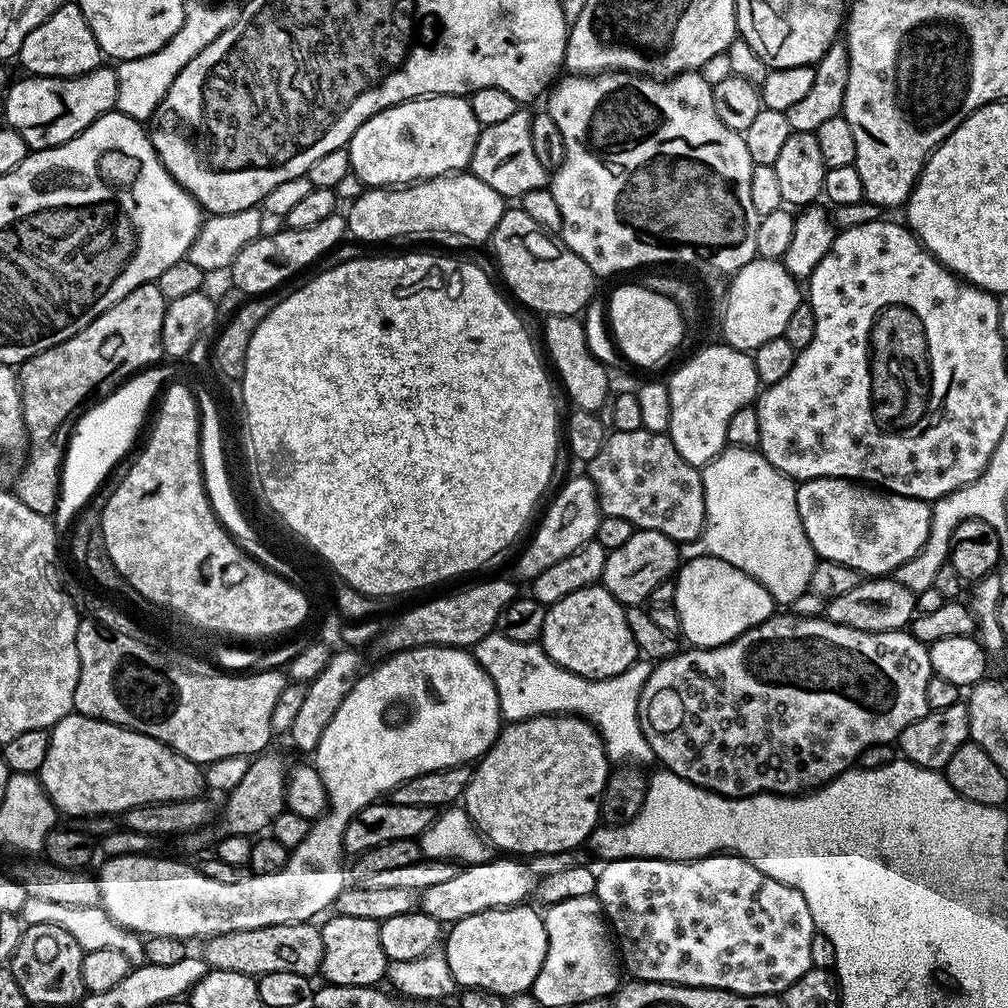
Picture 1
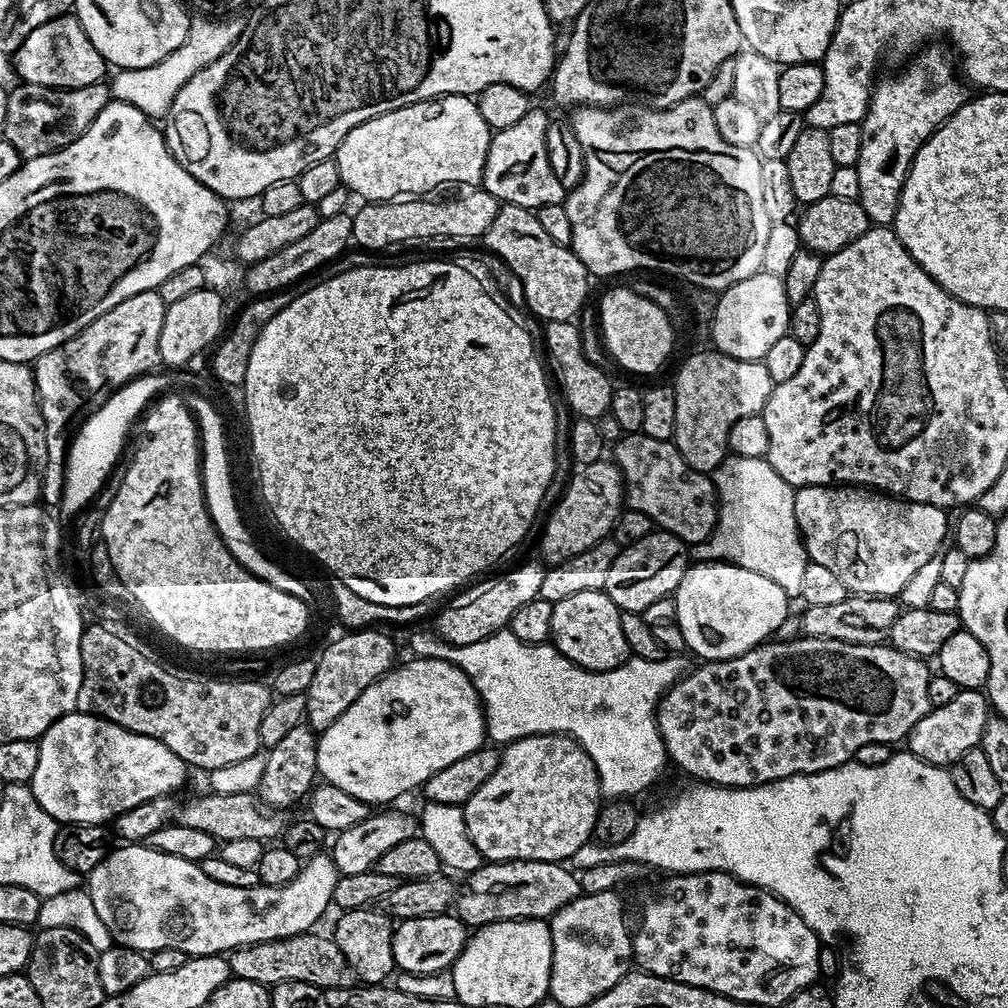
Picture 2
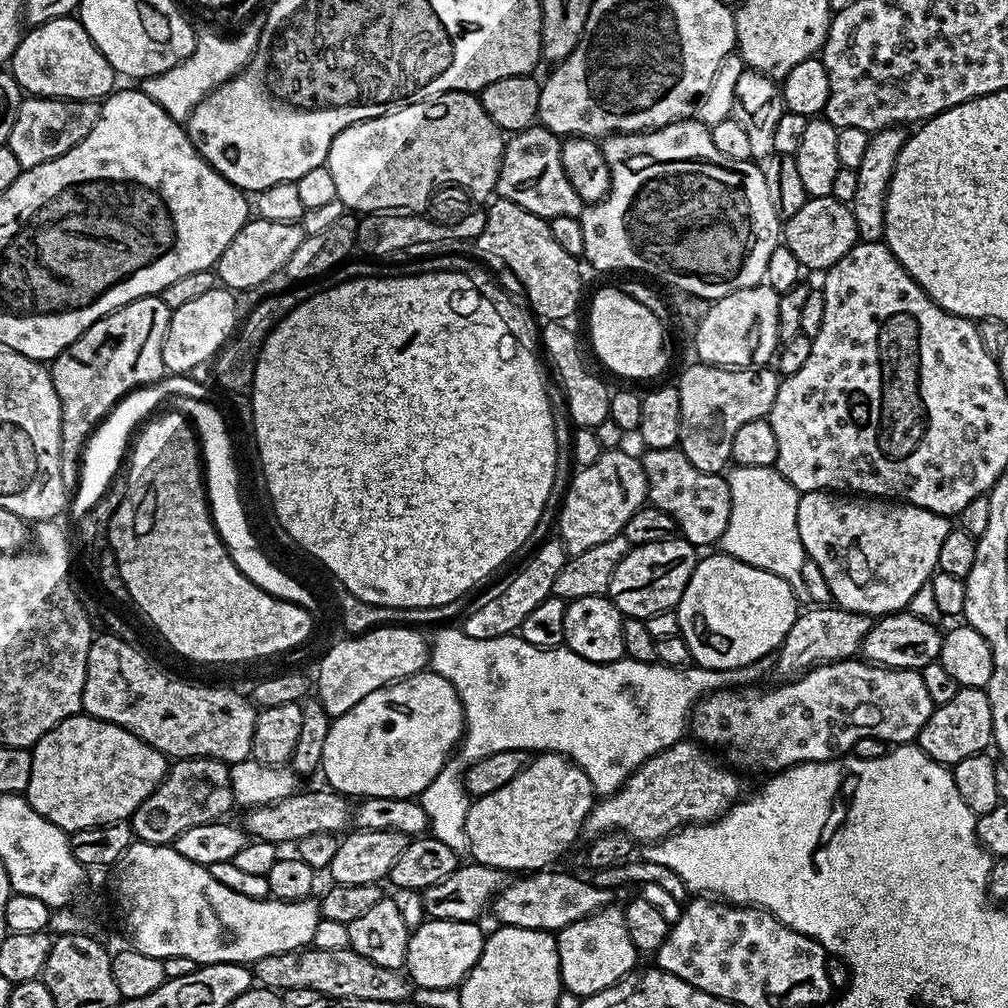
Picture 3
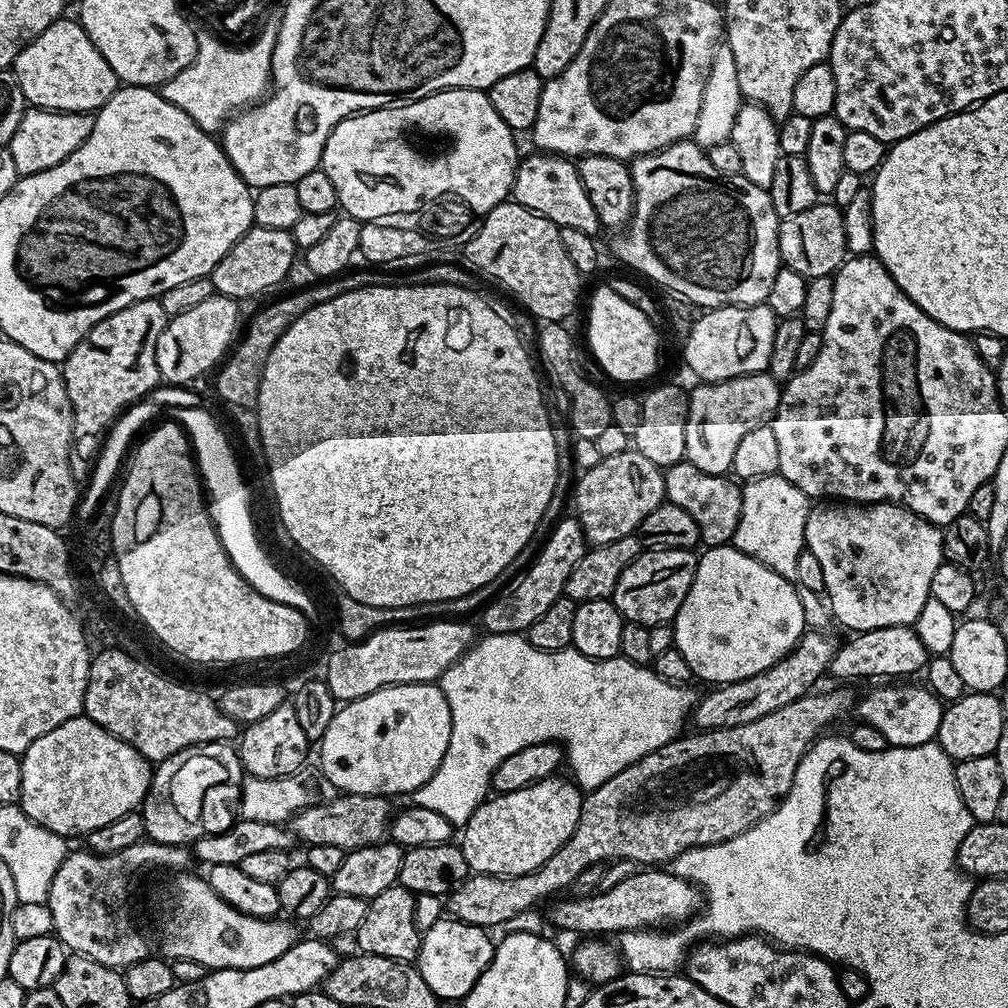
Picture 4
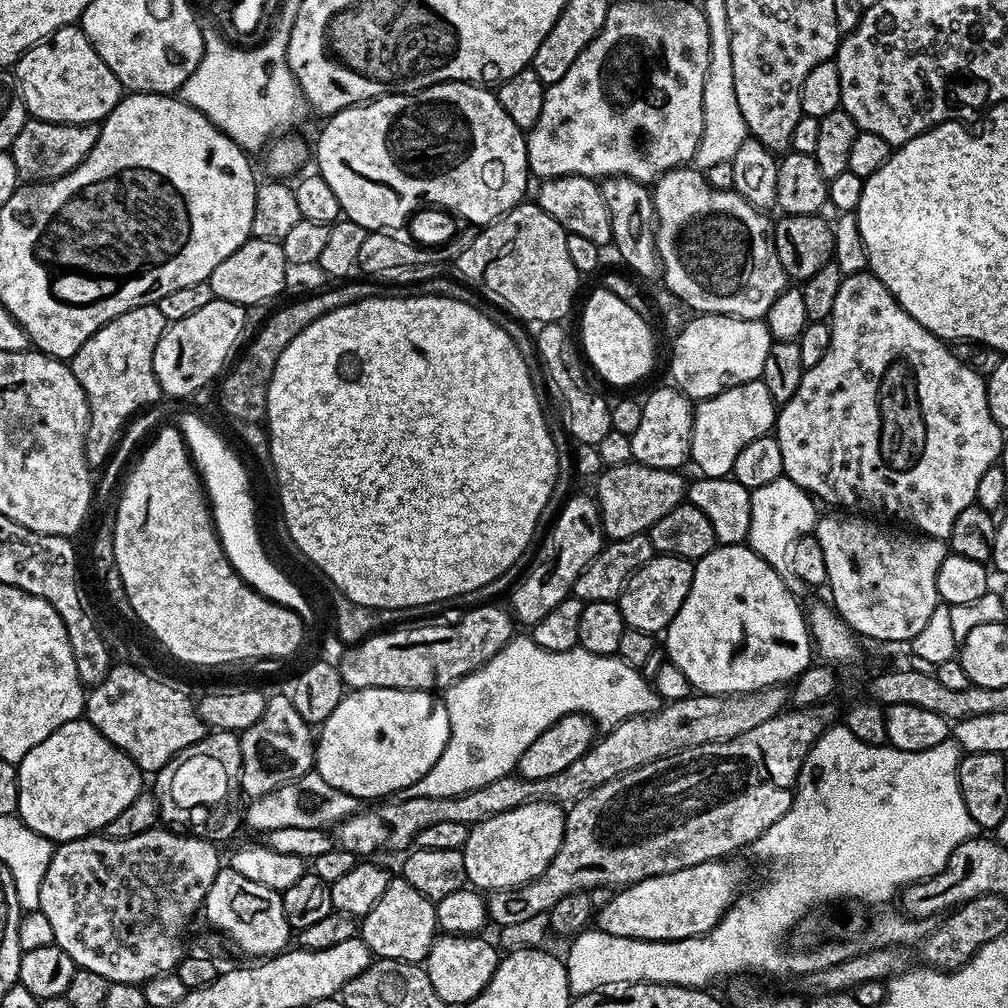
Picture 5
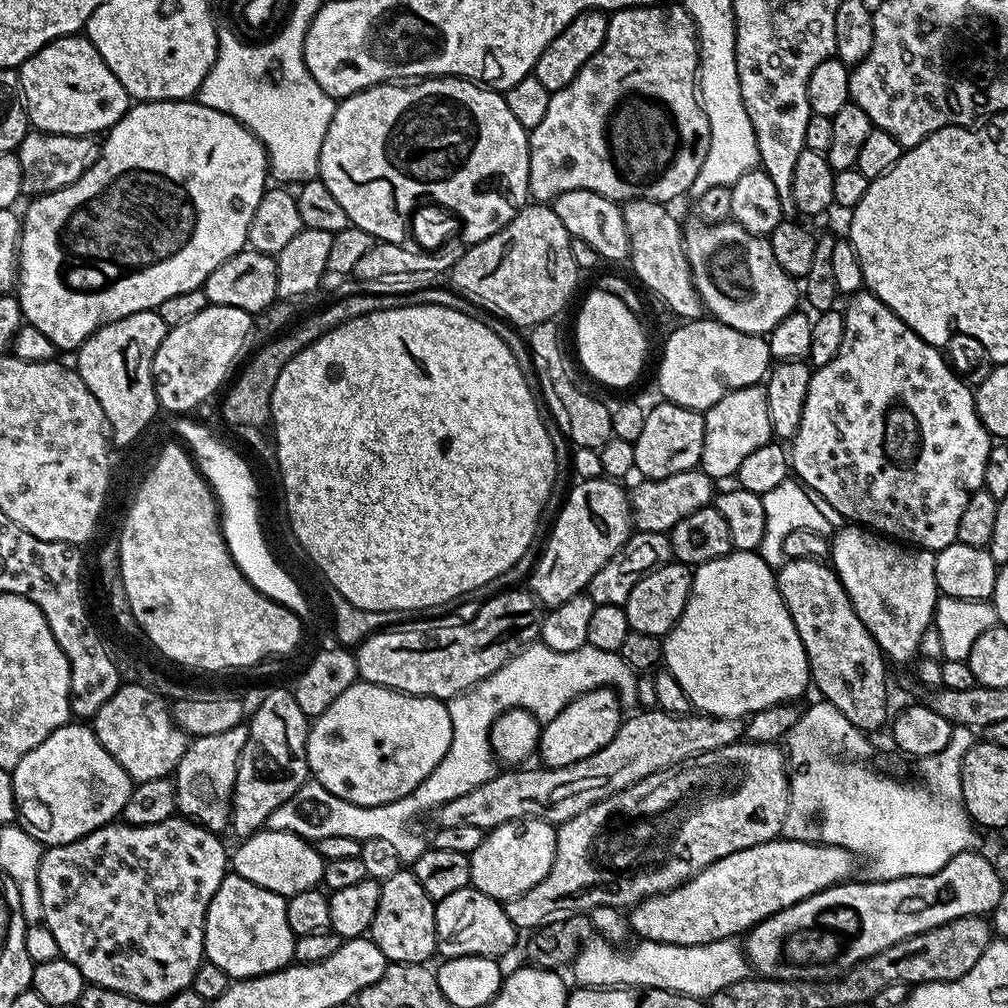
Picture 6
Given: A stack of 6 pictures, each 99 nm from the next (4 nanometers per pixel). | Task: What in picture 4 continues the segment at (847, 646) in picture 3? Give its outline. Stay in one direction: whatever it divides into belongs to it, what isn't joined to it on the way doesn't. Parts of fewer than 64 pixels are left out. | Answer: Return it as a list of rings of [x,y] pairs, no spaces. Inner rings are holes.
[[[805,631],[796,647],[774,666],[762,670],[762,674],[713,687],[705,696],[701,695],[694,709],[695,727],[700,730],[733,728],[766,718],[766,714],[774,714],[782,710],[782,706],[790,706],[790,702],[809,695],[817,687],[816,679],[828,672],[837,647],[837,641],[832,641],[823,631]]]

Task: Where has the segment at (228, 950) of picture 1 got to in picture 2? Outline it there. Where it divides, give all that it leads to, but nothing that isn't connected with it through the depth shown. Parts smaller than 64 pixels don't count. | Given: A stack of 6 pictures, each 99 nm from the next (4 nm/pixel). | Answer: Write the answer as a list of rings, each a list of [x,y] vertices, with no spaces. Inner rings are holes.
[[[309,930],[277,940],[247,944],[227,953],[228,971],[233,977],[271,986],[278,982],[310,982],[322,989],[350,988],[357,983],[356,971],[346,962],[331,935],[319,936]]]

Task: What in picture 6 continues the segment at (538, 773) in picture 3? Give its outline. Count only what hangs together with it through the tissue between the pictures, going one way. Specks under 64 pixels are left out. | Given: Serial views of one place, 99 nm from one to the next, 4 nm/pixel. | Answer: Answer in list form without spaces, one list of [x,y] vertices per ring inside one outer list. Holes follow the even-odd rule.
[[[515,820],[492,829],[468,857],[471,887],[498,901],[512,900],[538,886],[550,870],[556,853],[556,828],[545,820]]]

